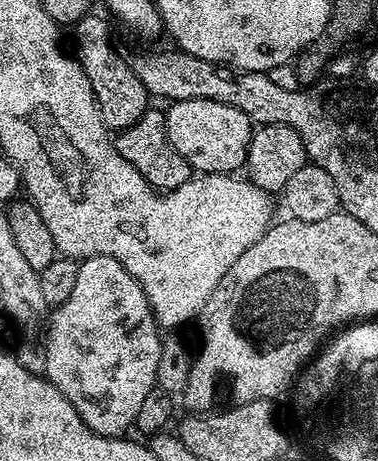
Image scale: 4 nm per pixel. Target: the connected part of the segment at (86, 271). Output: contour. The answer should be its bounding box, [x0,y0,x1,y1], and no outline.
[44,255,163,437]

